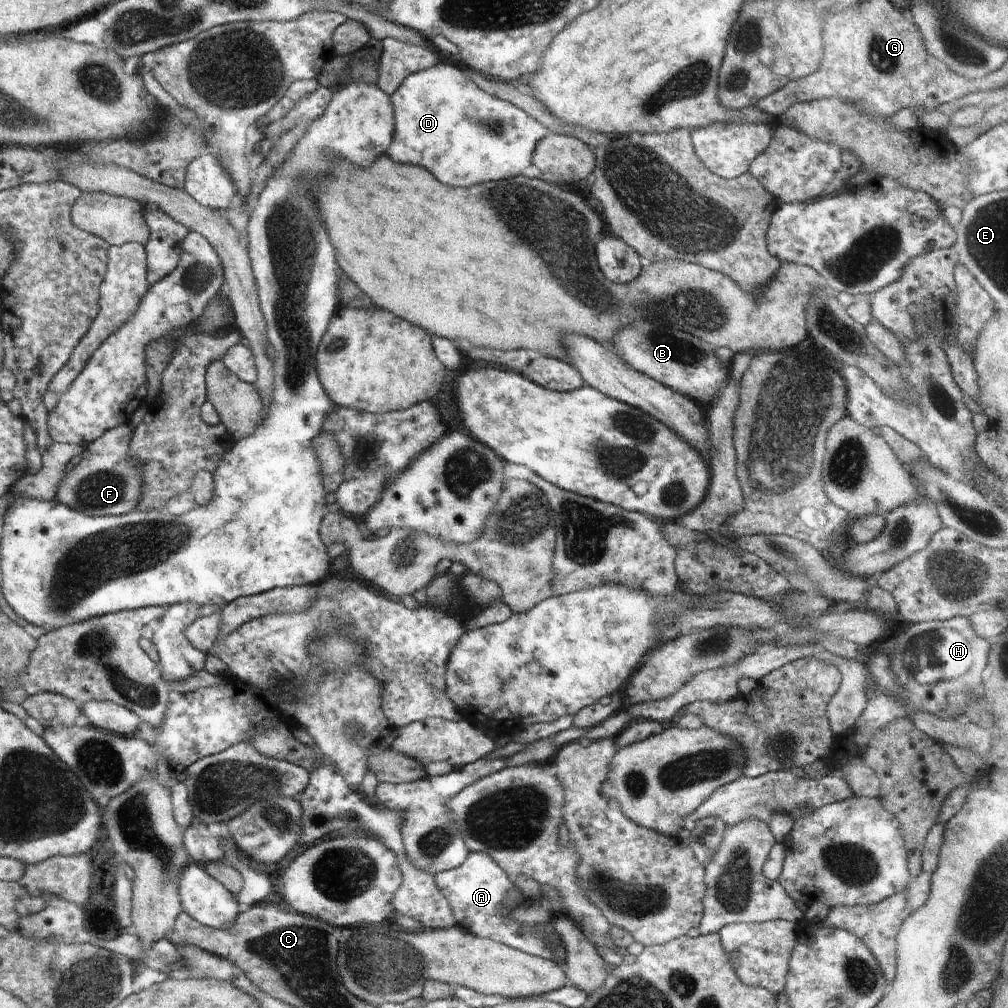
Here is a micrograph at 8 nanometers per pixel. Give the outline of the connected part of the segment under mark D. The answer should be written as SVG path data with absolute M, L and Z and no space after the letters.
M438 61L434 66L406 77L402 81L402 84L390 95L390 98L394 109L395 131L390 150L388 150L388 156L390 156L392 160L400 162L400 164L418 165L423 169L429 170L442 184L448 184L448 186L472 186L472 184L480 184L488 182L488 180L498 181L500 179L520 176L520 174L530 166L536 144L540 142L541 138L544 138L552 132L549 128L546 128L546 126L541 125L538 119L520 110L520 108L509 103L507 100L494 97L484 92L470 80L470 77L464 72L462 66L457 67L452 64L446 64L446 62Z

